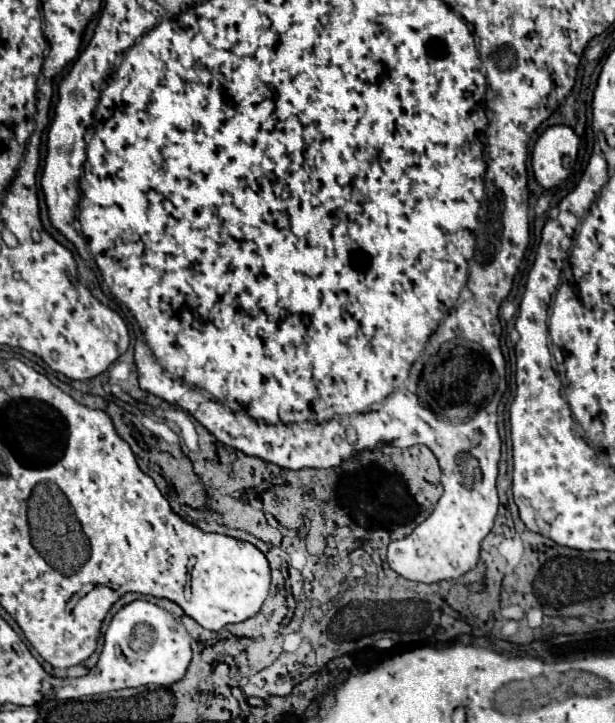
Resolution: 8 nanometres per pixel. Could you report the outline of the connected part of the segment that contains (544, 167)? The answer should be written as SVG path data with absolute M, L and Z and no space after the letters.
M551 126L537 138L531 152L531 168L543 188L553 188L569 176L569 170L563 168L563 158L576 159L579 143L569 126Z

